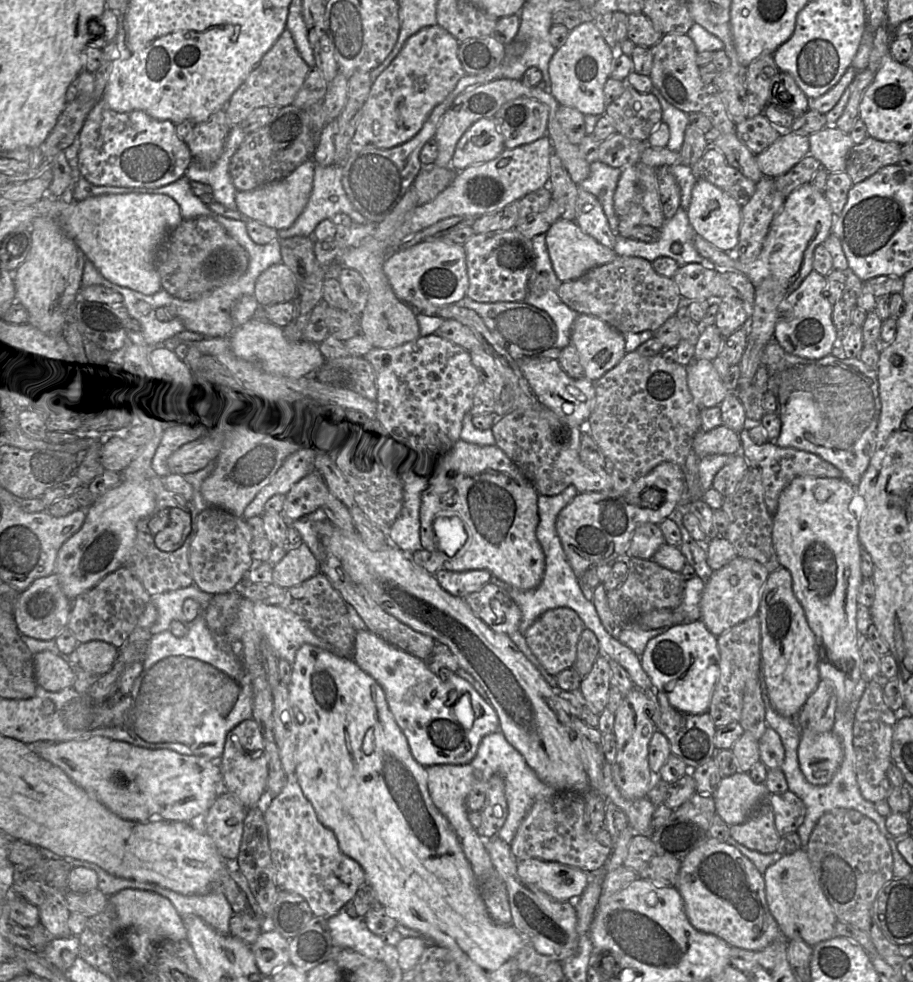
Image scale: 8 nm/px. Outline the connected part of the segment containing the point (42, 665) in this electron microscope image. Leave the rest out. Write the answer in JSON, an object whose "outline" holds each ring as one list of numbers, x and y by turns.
{"outline":[[41,651,34,656,36,684,47,691,57,692,73,687,75,673,73,665,50,651]]}

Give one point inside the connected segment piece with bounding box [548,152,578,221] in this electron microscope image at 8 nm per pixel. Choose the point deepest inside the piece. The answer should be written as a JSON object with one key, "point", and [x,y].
{"point":[564,191]}

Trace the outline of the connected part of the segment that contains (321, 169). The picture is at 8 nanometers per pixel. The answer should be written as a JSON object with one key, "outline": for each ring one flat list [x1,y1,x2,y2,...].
{"outline":[[332,164,330,166,315,166,313,187,309,201,298,216,296,221,286,229,278,230,278,240,290,238,293,236,312,237,315,227,325,219,331,219,338,213,344,213,350,216,356,224,365,225,369,221,356,211,350,203,342,185,343,167,342,165]]}

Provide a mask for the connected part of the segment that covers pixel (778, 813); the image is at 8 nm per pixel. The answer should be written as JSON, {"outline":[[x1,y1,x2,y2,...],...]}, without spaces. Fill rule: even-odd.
{"outline":[[793,792,771,794,768,797,775,817,775,827,780,836,796,832,806,815,804,802]]}

